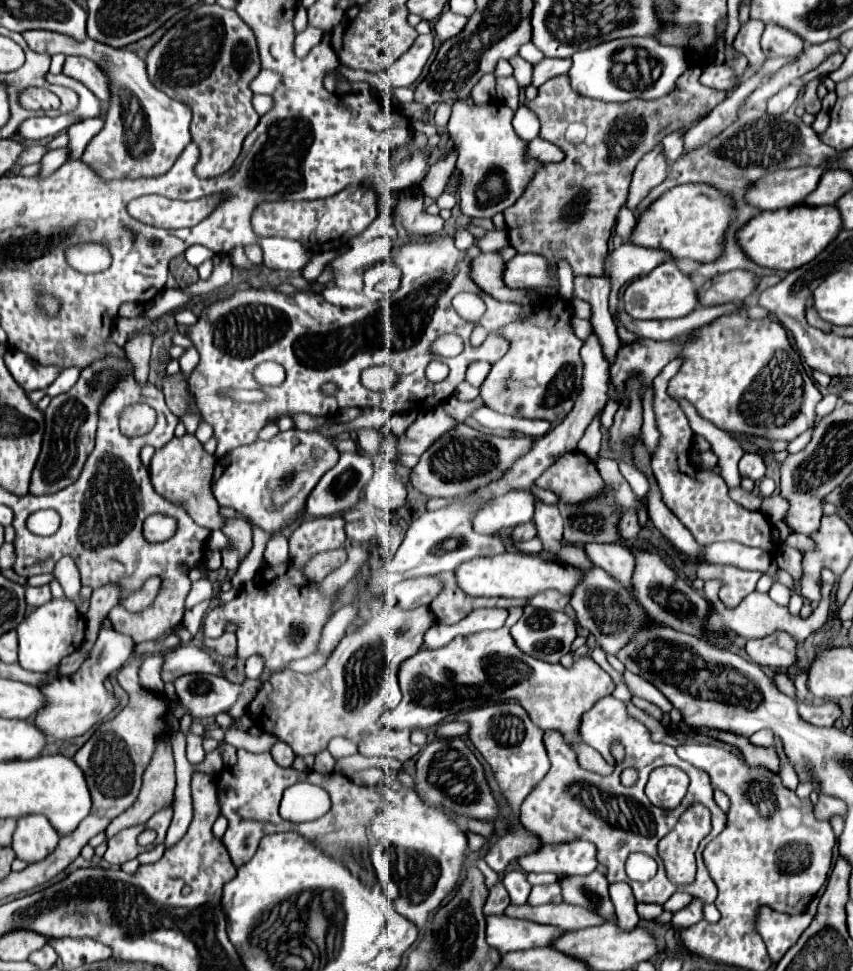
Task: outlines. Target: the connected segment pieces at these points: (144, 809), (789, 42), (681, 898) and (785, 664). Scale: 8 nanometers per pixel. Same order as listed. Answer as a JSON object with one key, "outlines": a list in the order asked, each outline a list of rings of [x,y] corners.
{"outlines":[[[[160,745],[160,749],[156,749],[156,757],[152,757],[152,765],[148,765],[148,773],[144,773],[144,785],[140,789],[140,797],[136,799],[134,809],[128,809],[106,827],[106,839],[114,837],[126,827],[144,825],[154,813],[170,807],[175,787],[172,747]]],[[[768,23],[764,29],[764,35],[762,35],[762,49],[764,49],[766,57],[798,55],[804,49],[804,39],[798,33],[784,29],[782,25]]],[[[676,891],[676,893],[674,893],[674,895],[664,903],[664,911],[676,913],[676,911],[680,911],[682,907],[686,907],[690,901],[692,901],[692,895],[682,893],[682,891]]],[[[774,633],[772,637],[764,637],[760,641],[748,641],[746,655],[750,661],[762,667],[774,667],[774,669],[798,667],[796,641],[788,637],[788,633]]]]}

